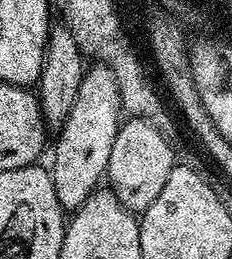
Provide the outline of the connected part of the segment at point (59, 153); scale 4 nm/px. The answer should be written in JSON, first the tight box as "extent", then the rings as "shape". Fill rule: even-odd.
{"extent":[48,66,124,210],"shape":[[[105,66],[90,67],[85,69],[72,110],[57,133],[54,161],[48,164],[50,177],[56,186],[56,198],[60,198],[64,210],[77,210],[103,183],[108,158],[112,158],[112,142],[116,142],[120,117],[124,112],[112,70]]]}

